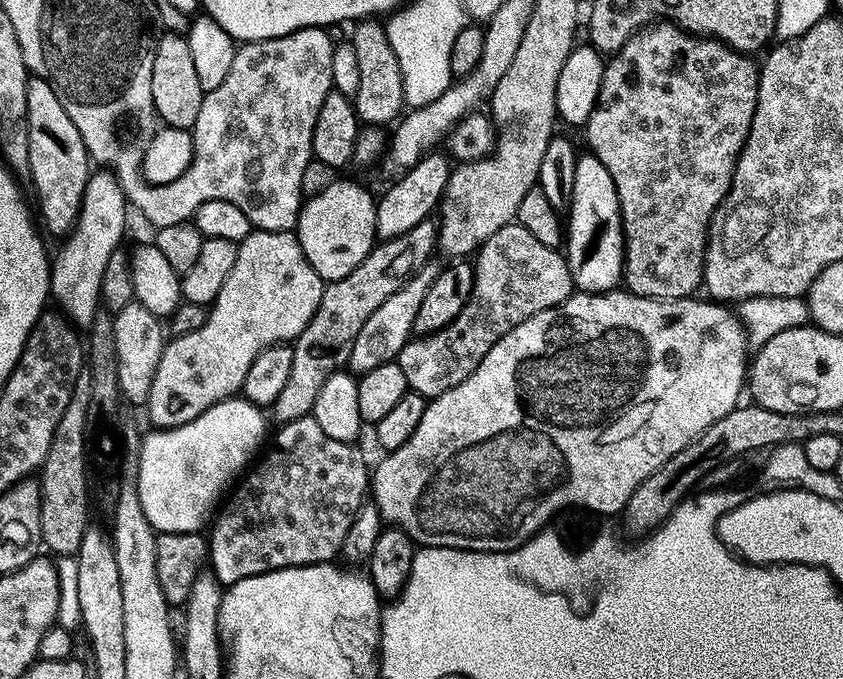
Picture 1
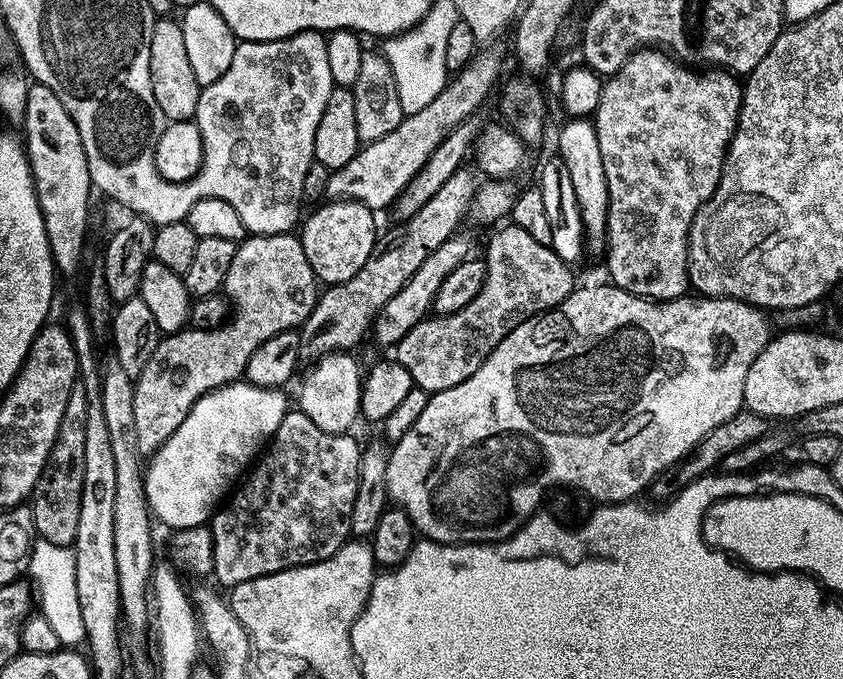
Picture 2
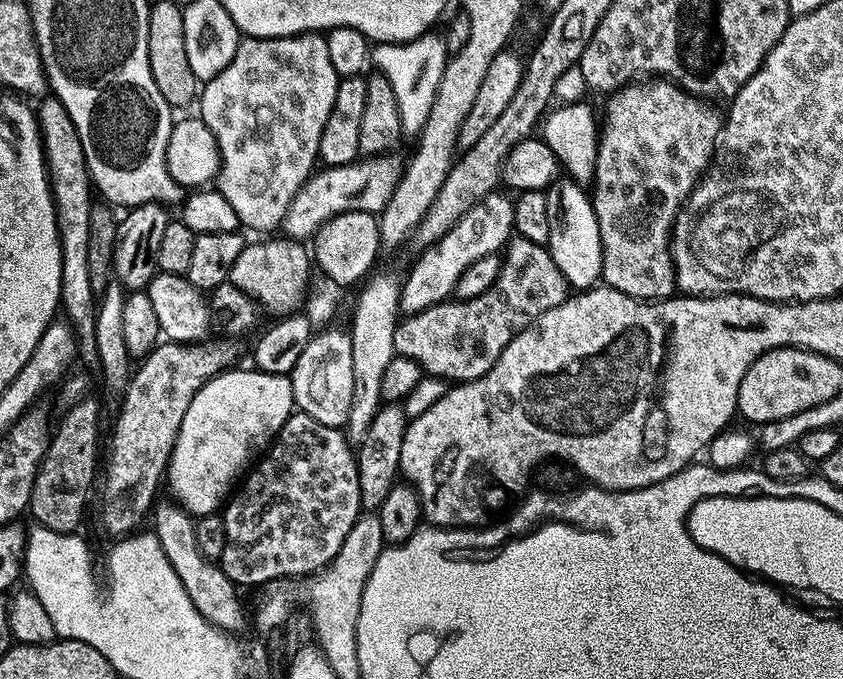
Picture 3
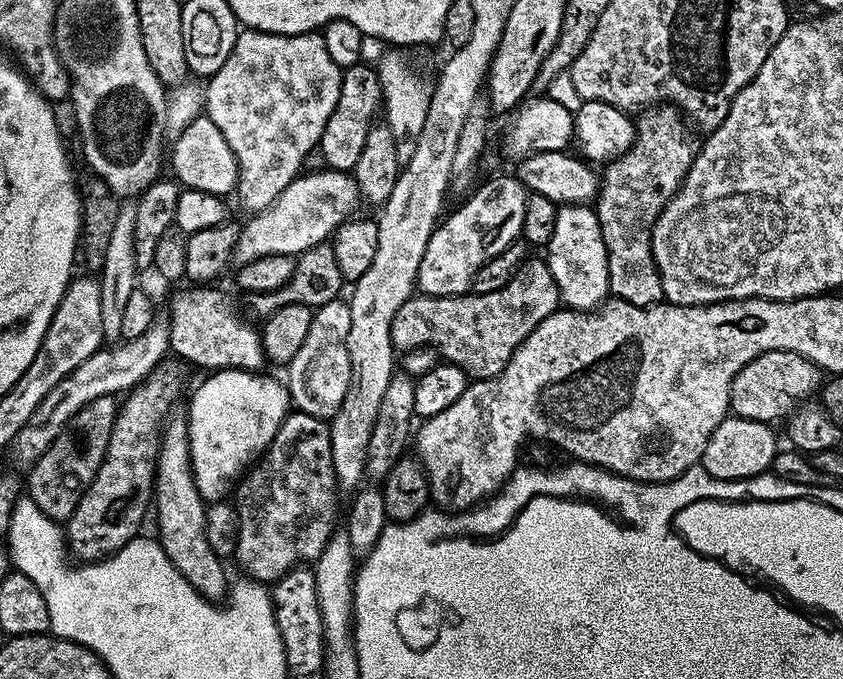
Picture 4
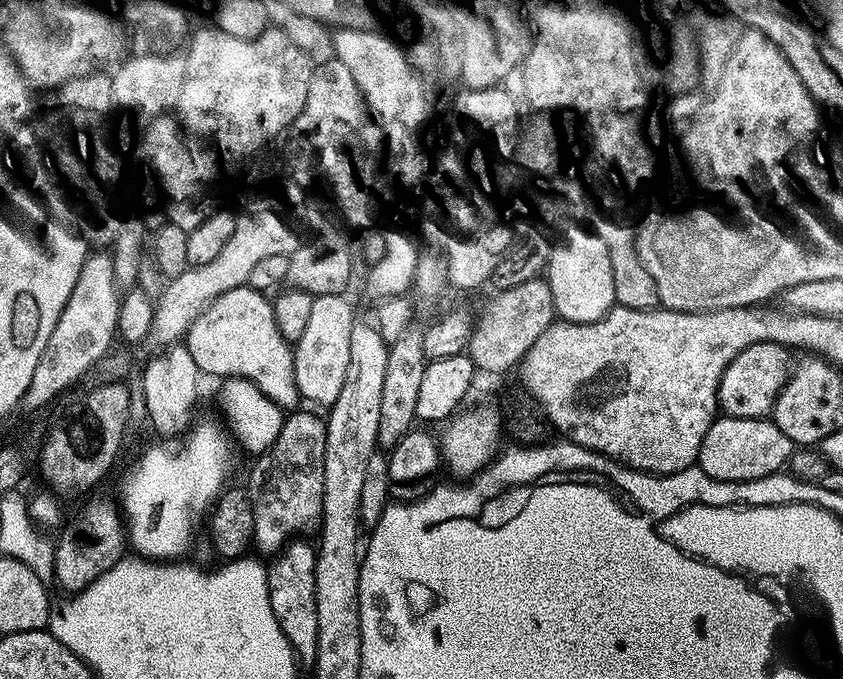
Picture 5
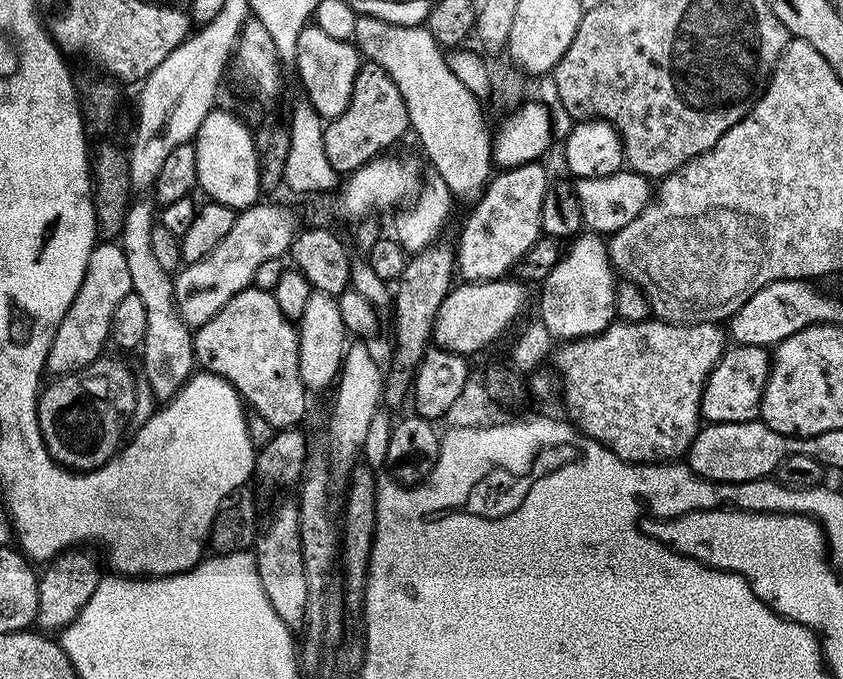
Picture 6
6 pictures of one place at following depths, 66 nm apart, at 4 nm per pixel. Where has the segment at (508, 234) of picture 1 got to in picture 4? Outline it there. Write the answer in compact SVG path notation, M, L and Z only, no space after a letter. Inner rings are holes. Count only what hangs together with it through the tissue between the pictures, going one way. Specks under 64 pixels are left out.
M529 258L523 266L502 286L502 290L494 290L494 294L465 294L448 297L413 295L402 306L398 306L398 314L394 314L394 322L390 326L392 347L397 353L412 352L416 348L432 348L438 353L441 361L453 364L472 380L489 380L504 369L506 362L518 350L518 346L550 314L561 307L560 291L554 282L554 274L550 274L547 263L543 259Z

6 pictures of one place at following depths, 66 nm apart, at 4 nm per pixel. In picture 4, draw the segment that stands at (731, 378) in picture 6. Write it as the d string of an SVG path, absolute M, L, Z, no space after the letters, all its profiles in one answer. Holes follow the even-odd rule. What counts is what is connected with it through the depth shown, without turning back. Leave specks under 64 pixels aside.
M763 352L758 358L746 362L738 370L730 386L729 409L742 419L754 419L767 422L787 417L812 391L822 384L821 369L814 362L802 358L793 352Z

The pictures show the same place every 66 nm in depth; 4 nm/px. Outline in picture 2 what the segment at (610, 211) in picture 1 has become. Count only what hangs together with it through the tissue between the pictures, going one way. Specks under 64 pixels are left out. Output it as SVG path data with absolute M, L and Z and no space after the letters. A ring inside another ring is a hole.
M572 118L560 132L559 157L566 162L570 170L570 182L574 182L574 194L578 198L580 213L584 222L584 230L590 241L590 248L603 253L606 248L608 234L608 183L606 170L602 166L602 150L598 150L598 134L596 125L588 118Z

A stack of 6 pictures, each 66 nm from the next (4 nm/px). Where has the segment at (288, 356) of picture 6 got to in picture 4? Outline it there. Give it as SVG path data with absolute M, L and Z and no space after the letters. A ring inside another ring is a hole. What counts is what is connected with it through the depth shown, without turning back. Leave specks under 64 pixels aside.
M192 286L189 292L180 292L172 300L172 316L168 320L168 346L173 353L181 356L181 361L189 360L204 370L223 370L226 368L243 368L260 370L265 367L264 346L260 341L259 331L251 328L246 321L240 320L236 313L236 304L224 292L212 288L216 286Z

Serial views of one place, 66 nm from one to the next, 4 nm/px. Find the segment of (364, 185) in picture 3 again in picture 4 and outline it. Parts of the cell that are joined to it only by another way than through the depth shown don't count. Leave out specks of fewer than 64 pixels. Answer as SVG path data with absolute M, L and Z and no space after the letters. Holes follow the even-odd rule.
M335 170L323 171L305 171L297 176L269 208L249 215L249 220L243 221L234 257L237 265L243 266L266 256L296 258L325 243L355 213L352 211L362 204L362 197L354 176Z

